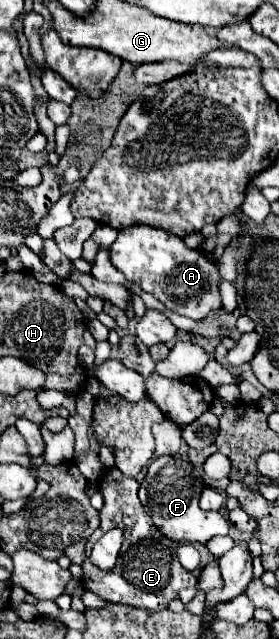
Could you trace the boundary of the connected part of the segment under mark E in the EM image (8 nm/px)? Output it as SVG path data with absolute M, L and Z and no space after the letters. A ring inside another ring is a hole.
M109 468L103 472L103 478L99 482L99 492L105 498L105 504L99 514L101 514L101 520L113 520L115 526L123 528L125 540L123 540L123 548L117 558L117 564L107 572L99 570L95 564L89 562L91 552L87 548L87 552L85 552L87 562L81 564L83 588L109 602L125 602L125 604L131 604L137 608L147 608L147 610L155 612L155 610L169 608L169 602L177 598L181 588L193 586L199 578L199 570L197 572L181 572L181 570L173 572L173 566L177 564L179 544L165 538L155 528L155 524L149 520L144 506L137 498L139 484L141 484L141 478L137 478L137 476L129 478L129 476L121 474L117 468ZM109 488L111 488L111 492L109 492Z

